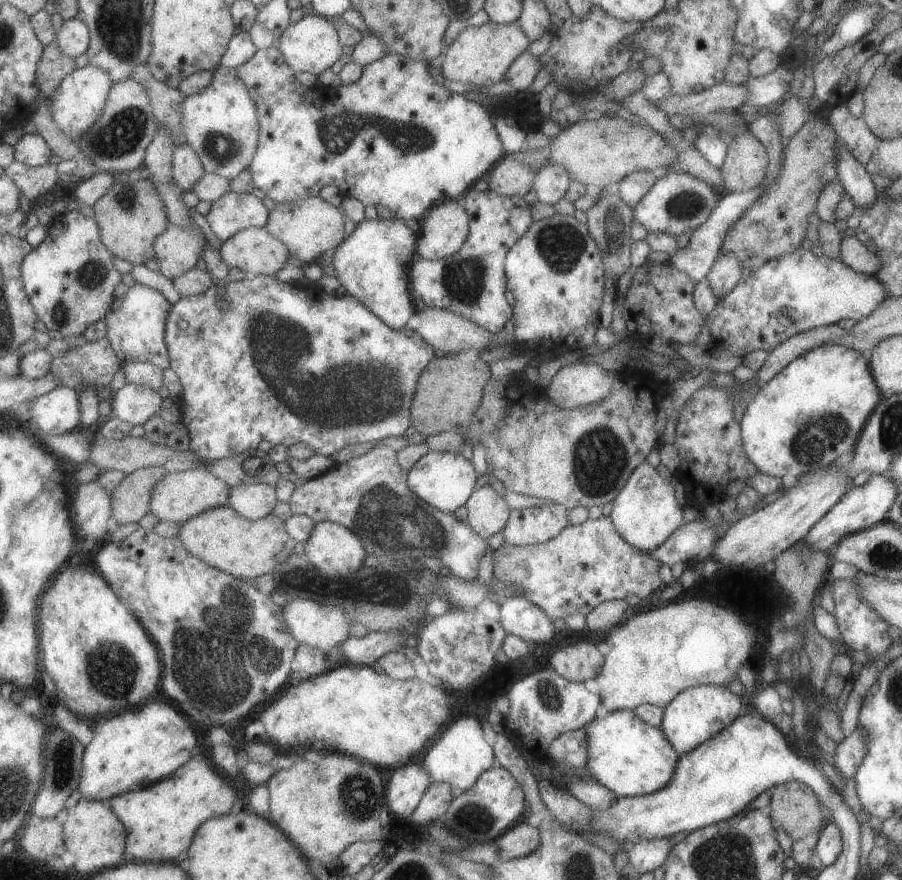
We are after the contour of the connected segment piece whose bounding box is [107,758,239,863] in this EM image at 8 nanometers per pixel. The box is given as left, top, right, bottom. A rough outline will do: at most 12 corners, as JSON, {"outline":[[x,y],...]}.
{"outline":[[193,758],[107,800],[127,856],[183,861],[197,829],[239,808],[230,778]]}

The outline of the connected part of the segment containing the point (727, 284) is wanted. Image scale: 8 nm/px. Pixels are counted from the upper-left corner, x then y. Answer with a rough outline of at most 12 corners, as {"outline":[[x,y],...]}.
{"outline":[[733,253],[719,254],[705,279],[718,300],[743,278]]}

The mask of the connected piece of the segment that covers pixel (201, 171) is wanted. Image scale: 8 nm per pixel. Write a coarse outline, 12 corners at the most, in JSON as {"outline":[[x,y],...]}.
{"outline":[[187,142],[174,148],[174,177],[184,191],[207,174]]}

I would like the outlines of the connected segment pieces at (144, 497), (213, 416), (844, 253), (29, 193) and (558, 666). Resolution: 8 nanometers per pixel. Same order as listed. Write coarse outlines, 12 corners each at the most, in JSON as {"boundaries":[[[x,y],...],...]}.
{"boundaries":[[[145,467],[113,492],[114,523],[139,523],[152,510],[152,492],[169,474]],[[257,275],[166,341],[215,461],[404,436],[440,352]],[[842,237],[839,258],[851,270],[875,275],[878,254]],[[57,163],[5,168],[29,206],[59,184]],[[591,642],[557,650],[548,664],[571,682],[595,679],[603,656]]]}

